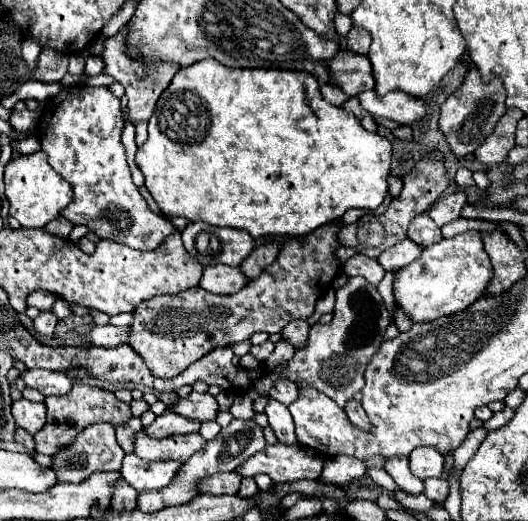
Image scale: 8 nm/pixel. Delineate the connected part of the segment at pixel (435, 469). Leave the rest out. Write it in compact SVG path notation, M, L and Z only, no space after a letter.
M417 447L409 455L409 469L419 479L429 477L441 477L445 459L439 455L439 451L433 451L431 447Z

